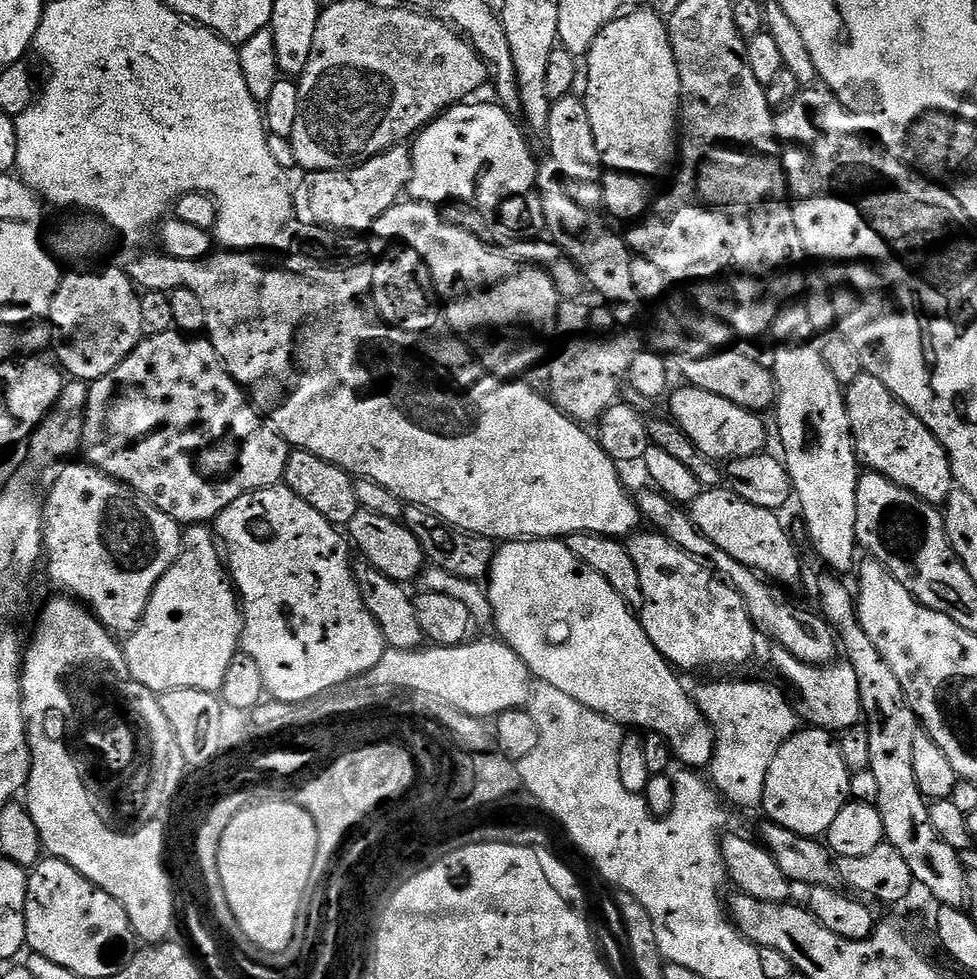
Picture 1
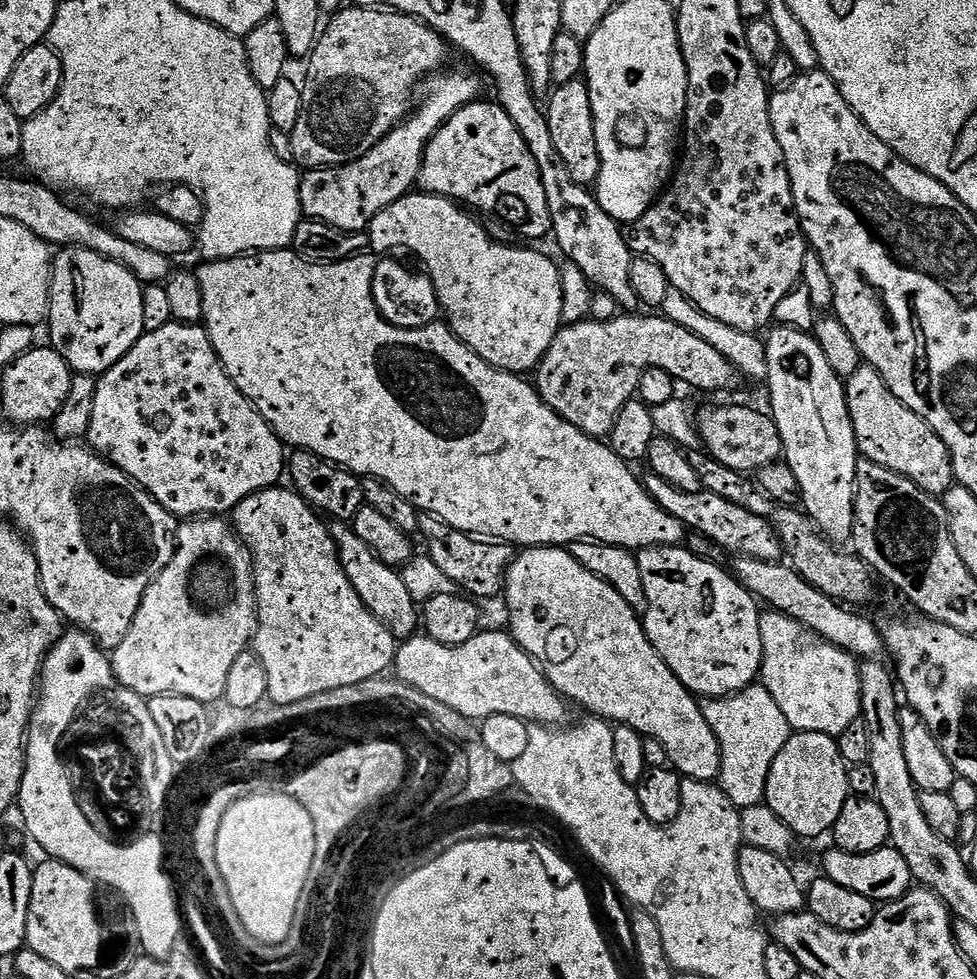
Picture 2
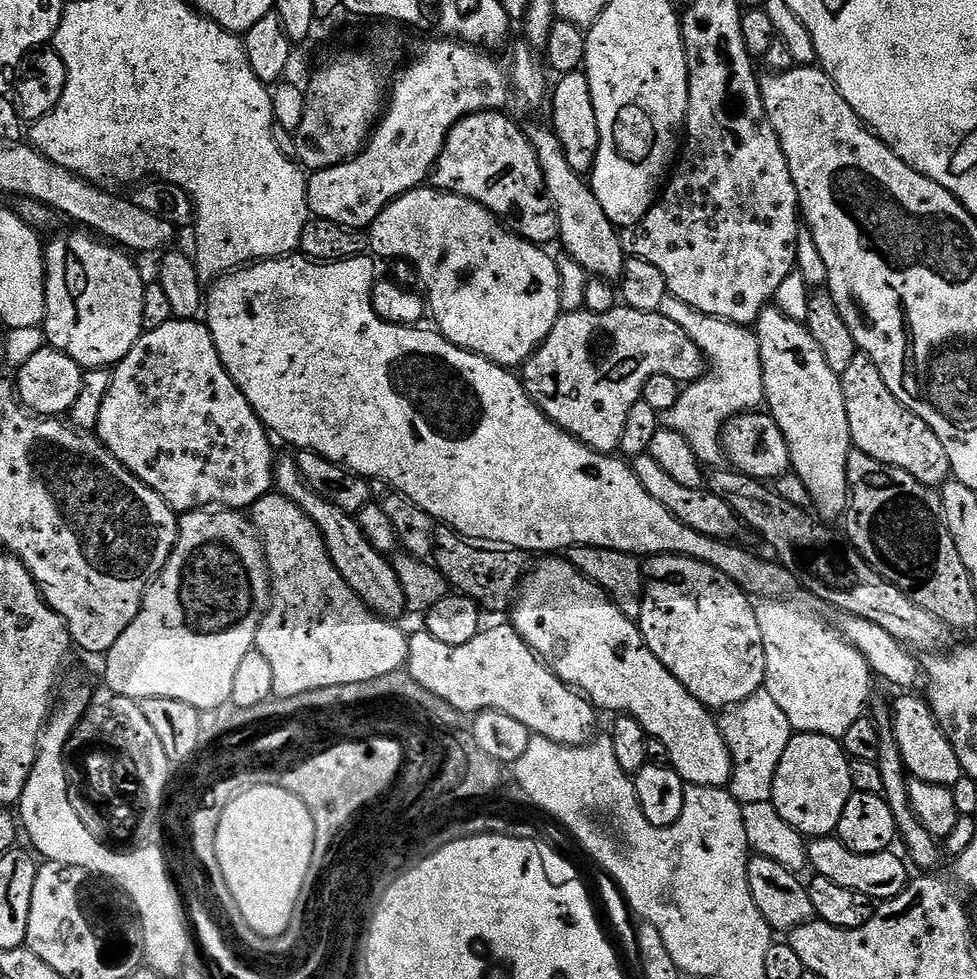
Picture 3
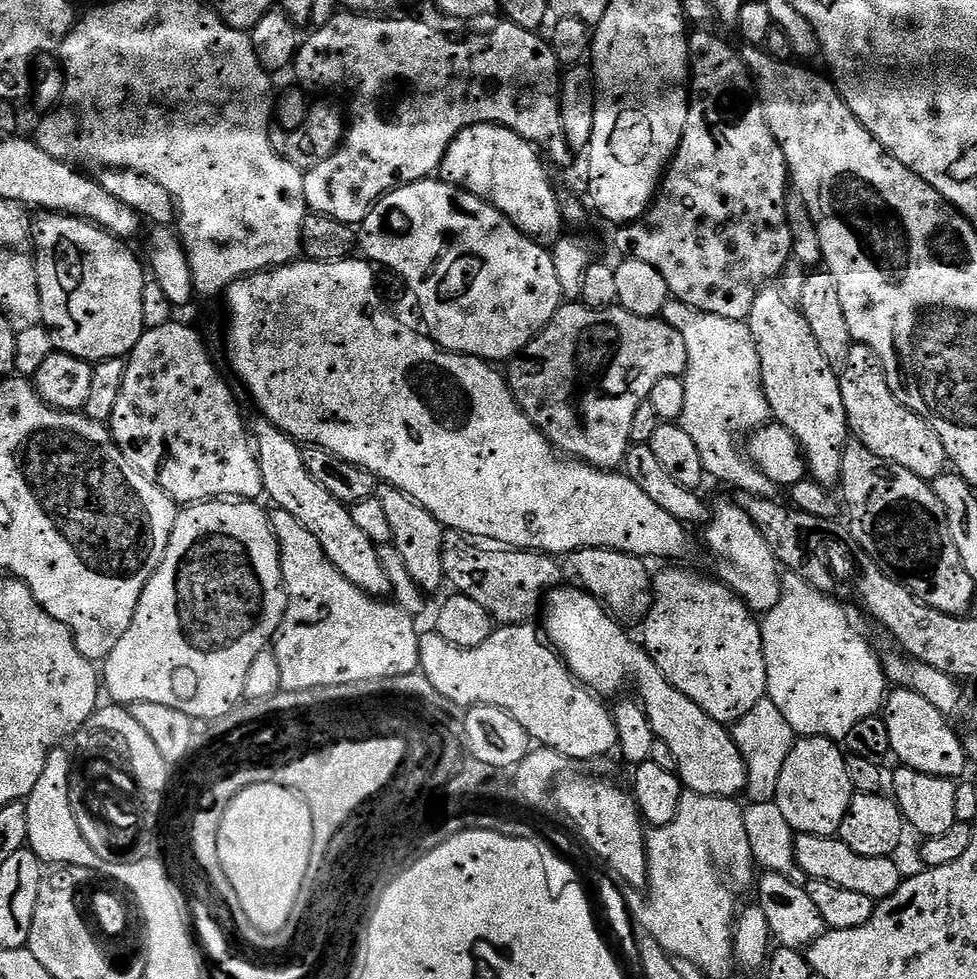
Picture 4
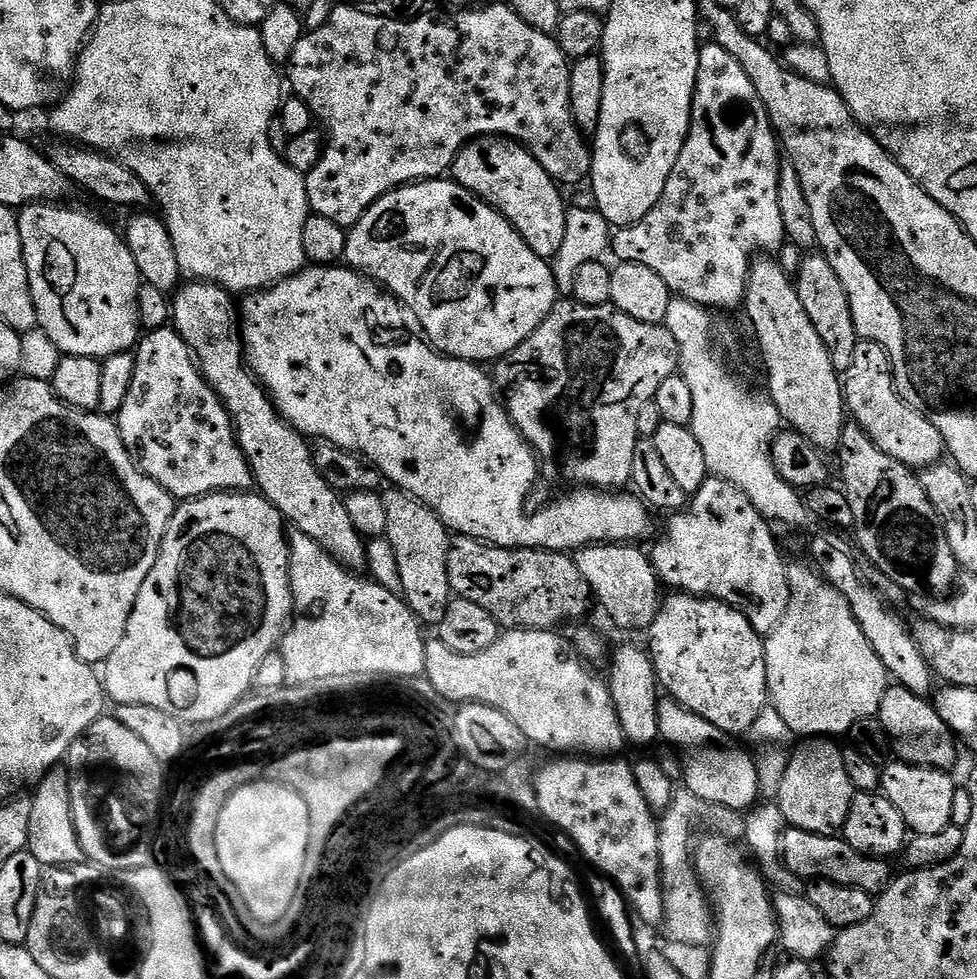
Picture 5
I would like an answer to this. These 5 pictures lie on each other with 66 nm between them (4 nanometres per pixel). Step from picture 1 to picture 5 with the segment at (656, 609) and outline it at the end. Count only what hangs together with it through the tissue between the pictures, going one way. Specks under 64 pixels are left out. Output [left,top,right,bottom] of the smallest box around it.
[646,594,769,738]

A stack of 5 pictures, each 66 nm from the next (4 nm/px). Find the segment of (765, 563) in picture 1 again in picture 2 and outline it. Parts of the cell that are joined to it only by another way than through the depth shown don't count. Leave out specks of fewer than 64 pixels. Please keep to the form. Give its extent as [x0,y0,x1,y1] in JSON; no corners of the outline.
[642,471,781,560]

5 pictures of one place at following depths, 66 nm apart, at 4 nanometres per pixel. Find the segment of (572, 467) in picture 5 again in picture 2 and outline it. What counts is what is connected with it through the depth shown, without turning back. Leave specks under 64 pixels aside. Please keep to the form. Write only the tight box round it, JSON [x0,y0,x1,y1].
[534,314,738,437]

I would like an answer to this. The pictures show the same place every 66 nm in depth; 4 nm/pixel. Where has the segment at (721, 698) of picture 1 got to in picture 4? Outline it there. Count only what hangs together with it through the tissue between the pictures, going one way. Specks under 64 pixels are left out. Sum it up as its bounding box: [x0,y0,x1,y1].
[730,698,794,803]

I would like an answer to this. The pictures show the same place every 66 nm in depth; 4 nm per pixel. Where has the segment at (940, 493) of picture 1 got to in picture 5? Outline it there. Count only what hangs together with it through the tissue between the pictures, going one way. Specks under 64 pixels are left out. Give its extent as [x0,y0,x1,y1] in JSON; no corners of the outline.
[842,339,945,470]

